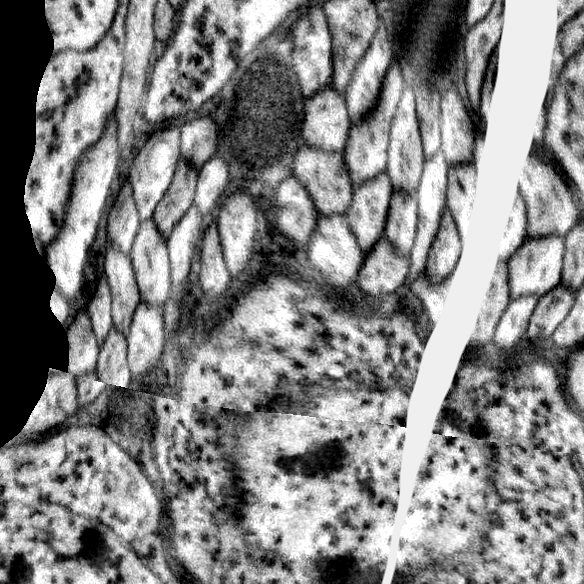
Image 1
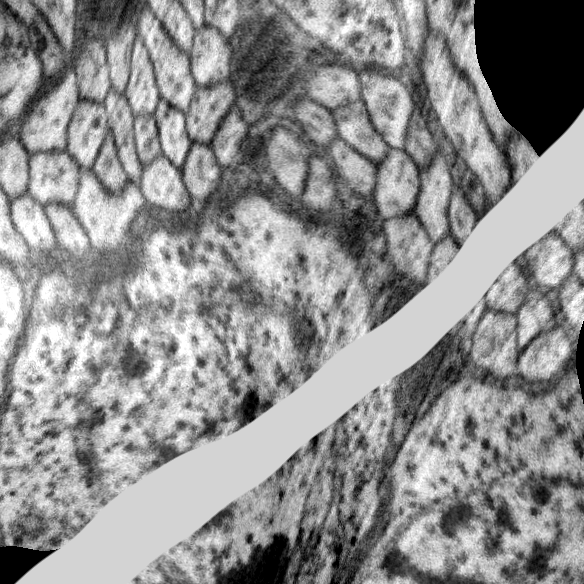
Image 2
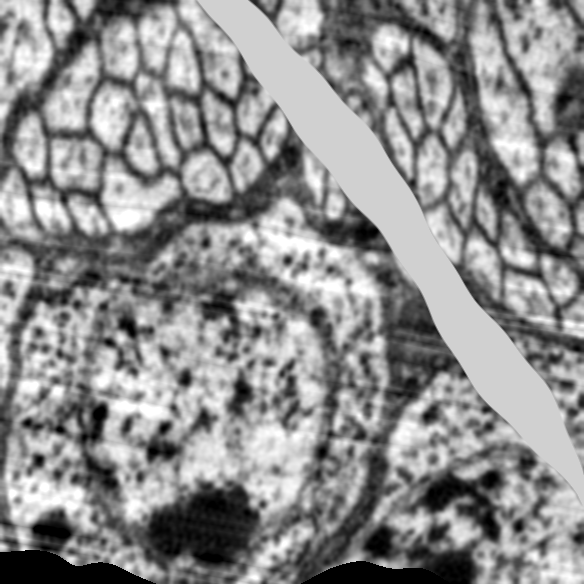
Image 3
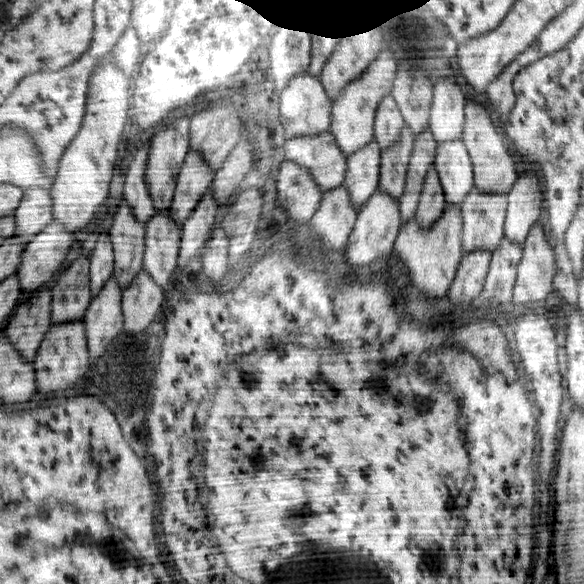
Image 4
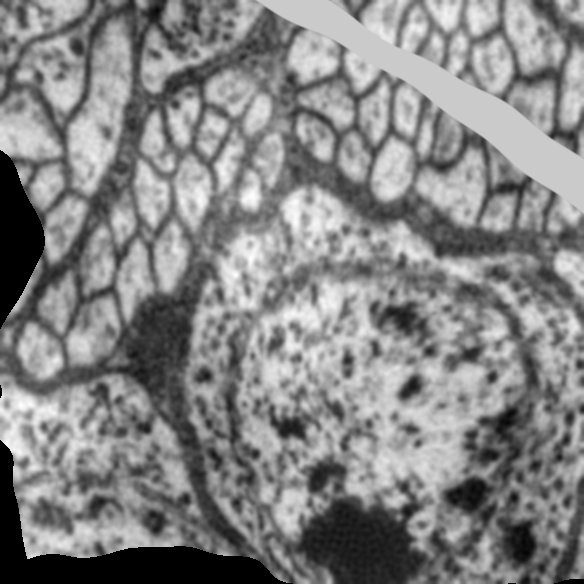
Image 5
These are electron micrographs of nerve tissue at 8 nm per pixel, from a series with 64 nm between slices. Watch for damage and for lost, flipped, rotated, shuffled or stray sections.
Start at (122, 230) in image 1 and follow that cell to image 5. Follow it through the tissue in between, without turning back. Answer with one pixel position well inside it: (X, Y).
(154, 146)

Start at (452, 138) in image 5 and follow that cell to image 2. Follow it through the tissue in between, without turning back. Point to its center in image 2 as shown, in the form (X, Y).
(107, 168)

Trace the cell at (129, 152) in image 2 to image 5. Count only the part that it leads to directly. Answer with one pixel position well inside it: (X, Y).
(459, 46)

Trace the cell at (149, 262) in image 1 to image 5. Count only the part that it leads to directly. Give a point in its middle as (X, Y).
(192, 183)

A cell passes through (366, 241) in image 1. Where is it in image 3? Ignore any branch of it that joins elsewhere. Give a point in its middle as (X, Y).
(219, 116)

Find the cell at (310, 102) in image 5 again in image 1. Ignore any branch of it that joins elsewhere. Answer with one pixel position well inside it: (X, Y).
(321, 171)

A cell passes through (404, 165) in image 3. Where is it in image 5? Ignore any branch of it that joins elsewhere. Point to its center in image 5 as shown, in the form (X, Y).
(225, 167)

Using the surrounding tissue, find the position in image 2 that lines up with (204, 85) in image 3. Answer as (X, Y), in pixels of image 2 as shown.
(157, 92)

